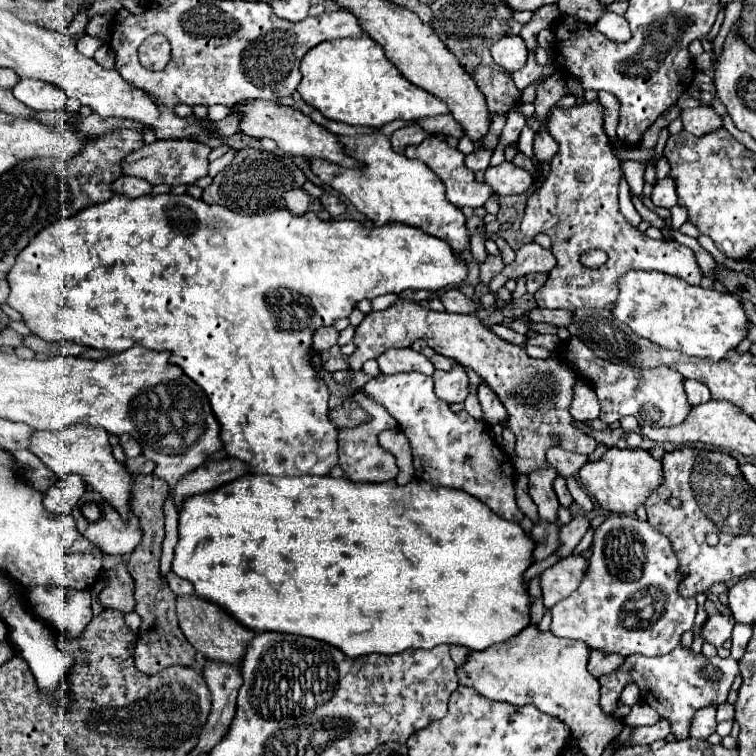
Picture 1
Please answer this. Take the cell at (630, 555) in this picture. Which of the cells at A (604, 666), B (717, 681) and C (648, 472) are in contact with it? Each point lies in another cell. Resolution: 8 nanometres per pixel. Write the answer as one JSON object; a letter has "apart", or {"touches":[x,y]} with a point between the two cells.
{"A":{"touches":[607,652]},"B":{"touches":[651,656]},"C":{"touches":[621,514]}}

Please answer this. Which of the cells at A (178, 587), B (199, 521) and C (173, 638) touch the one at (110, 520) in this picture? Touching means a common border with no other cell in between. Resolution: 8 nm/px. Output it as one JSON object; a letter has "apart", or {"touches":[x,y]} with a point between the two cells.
{"A":"apart","B":"apart","C":{"touches":[141,533]}}

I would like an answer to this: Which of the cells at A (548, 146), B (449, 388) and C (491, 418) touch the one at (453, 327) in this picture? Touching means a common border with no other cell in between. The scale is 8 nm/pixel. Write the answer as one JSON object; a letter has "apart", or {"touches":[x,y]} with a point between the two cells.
{"A":"apart","B":{"touches":[463,365]},"C":{"touches":[497,398]}}

